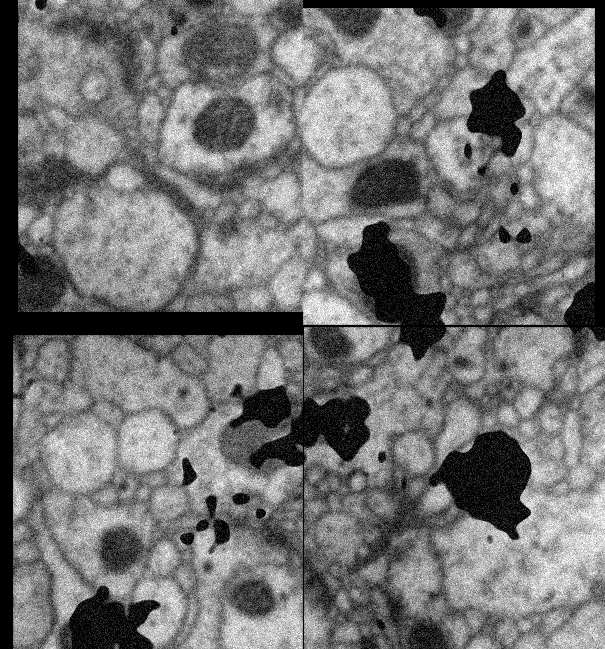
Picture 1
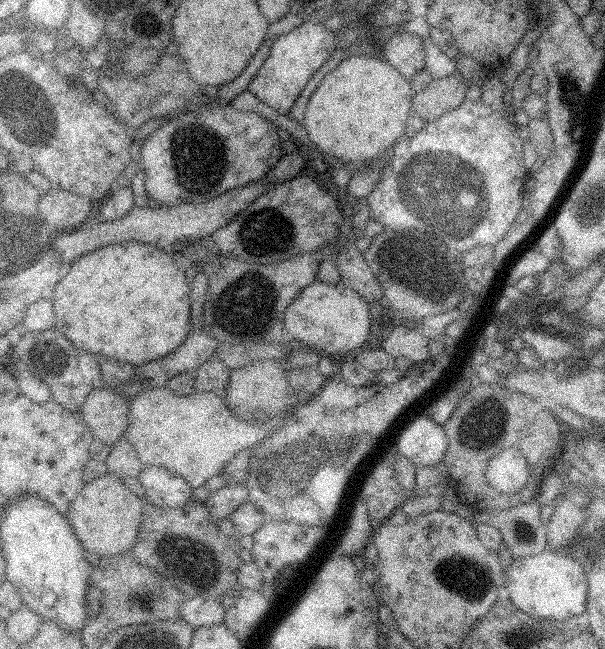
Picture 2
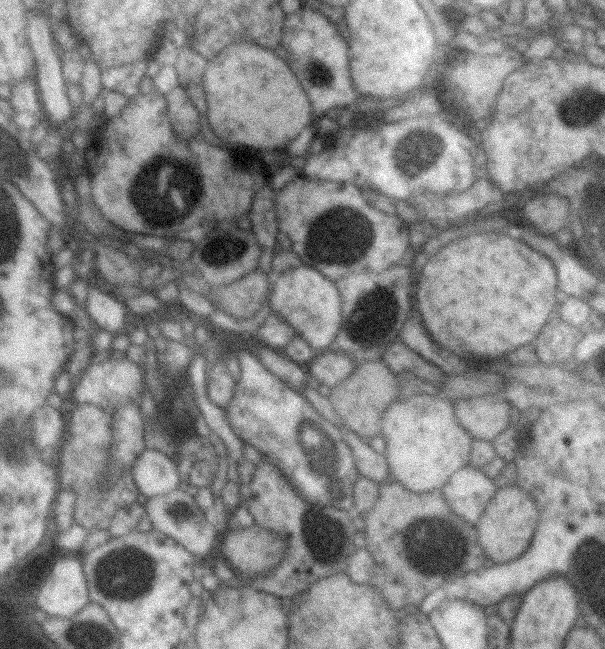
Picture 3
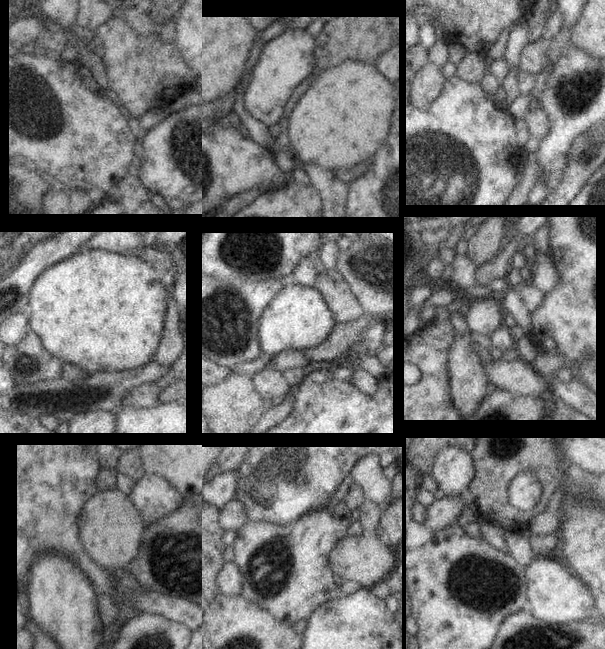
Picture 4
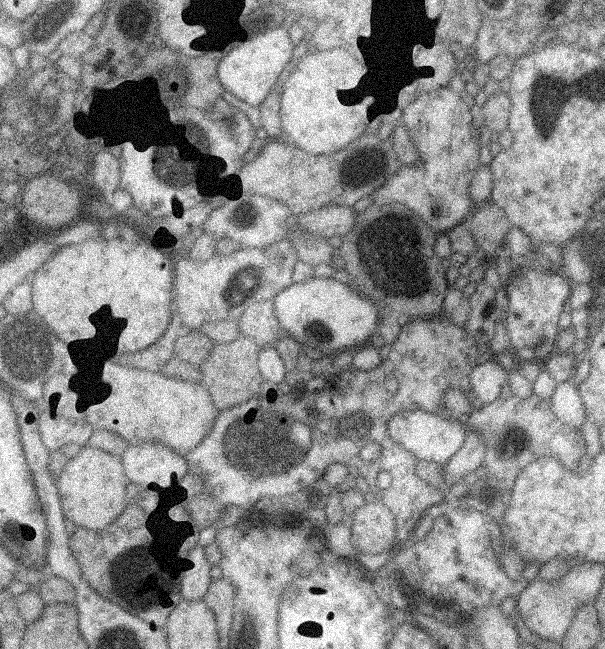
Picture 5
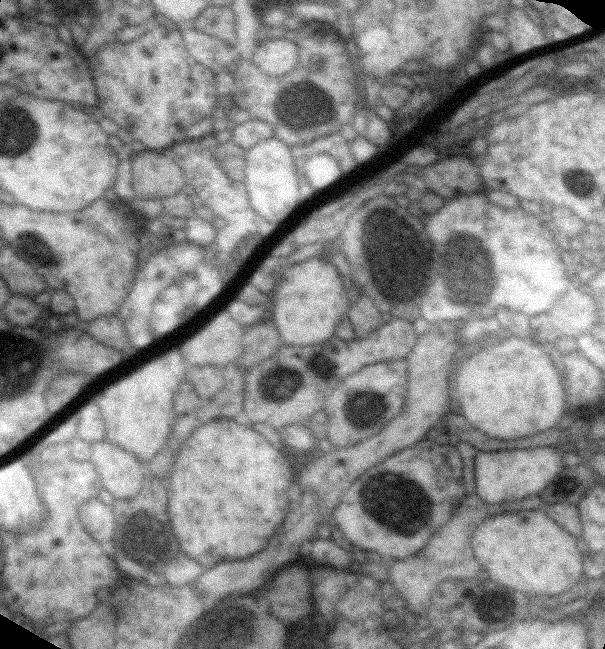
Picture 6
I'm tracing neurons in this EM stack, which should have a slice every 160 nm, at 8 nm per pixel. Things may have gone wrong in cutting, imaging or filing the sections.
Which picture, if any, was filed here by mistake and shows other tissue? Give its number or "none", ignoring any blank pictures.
none

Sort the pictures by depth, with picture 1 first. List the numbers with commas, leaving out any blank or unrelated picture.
1, 5, 6, 2, 4, 3

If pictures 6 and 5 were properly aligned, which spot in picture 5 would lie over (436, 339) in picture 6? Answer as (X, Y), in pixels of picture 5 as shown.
(345, 186)

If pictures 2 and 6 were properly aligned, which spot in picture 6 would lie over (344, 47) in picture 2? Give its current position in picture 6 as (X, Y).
(563, 426)

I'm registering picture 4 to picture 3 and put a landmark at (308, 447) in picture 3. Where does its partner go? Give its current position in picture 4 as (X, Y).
(294, 461)

